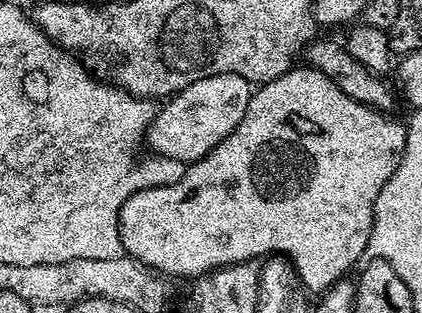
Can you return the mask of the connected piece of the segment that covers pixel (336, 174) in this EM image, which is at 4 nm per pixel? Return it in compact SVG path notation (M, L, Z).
M295 65L289 71L276 77L270 83L261 84L251 94L248 109L244 113L244 121L236 125L234 132L216 149L208 152L204 158L189 164L188 169L182 171L180 181L163 187L146 187L142 191L132 193L128 201L118 211L118 232L122 242L123 252L143 267L163 276L179 275L185 281L193 280L200 275L209 275L220 267L228 267L232 263L245 263L247 259L270 257L281 253L289 258L302 278L303 288L307 292L321 293L332 286L337 279L343 278L346 271L358 258L367 254L370 245L370 230L374 227L374 202L378 191L390 180L395 168L398 167L402 155L406 152L406 129L394 119L385 119L385 114L370 107L363 106L352 97L344 94L338 86L324 73L320 73L309 65Z

